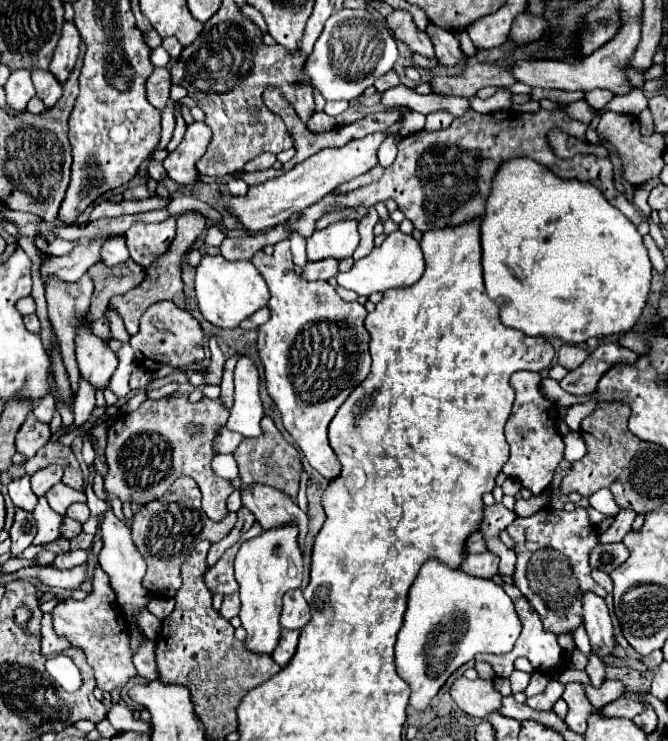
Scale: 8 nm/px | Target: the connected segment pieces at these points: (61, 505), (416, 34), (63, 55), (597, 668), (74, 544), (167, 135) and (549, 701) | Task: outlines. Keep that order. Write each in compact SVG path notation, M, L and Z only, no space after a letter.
M63 482L55 484L45 498L47 498L49 506L51 506L57 514L63 514L63 516L65 516L67 506L71 506L73 502L85 502L85 494L83 494L83 492L79 492L79 490L75 490L75 488L69 488L69 486L65 486Z
M393 10L387 16L387 26L391 28L393 36L397 40L401 40L403 44L407 44L413 52L419 52L419 54L423 54L427 58L433 58L433 44L431 44L431 40L427 38L425 32L421 32L415 26L415 22L409 16L409 12Z
M65 22L61 36L59 36L59 42L57 42L57 48L53 52L51 66L49 66L49 70L55 74L55 78L59 82L65 82L69 72L73 70L77 56L79 56L79 44L81 44L79 30L75 28L75 24Z
M591 654L591 656L589 656L589 664L587 664L585 672L589 674L589 682L591 682L591 686L593 686L593 688L599 688L599 686L605 682L605 670L607 670L605 662L603 662L599 656Z
M79 534L79 536L71 538L70 550L88 550L89 546L91 546L91 540L93 540L93 536L91 536L91 534Z
M170 99L166 107L161 111L161 138L156 149L166 148L169 143L175 127L175 102Z
M553 680L553 682L547 684L547 688L541 694L537 694L533 698L527 698L525 704L529 704L535 710L539 710L539 708L553 708L553 704L561 698L561 694L563 694L563 684L555 684L555 680Z

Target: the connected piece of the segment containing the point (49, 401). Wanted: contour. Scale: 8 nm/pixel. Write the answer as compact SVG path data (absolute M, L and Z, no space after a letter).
M49 394L45 398L41 398L41 402L35 406L33 414L41 420L41 422L51 422L53 414L55 414L55 398Z

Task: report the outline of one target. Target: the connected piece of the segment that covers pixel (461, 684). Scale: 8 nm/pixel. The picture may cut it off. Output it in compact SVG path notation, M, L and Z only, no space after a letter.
M463 676L451 686L451 698L465 714L475 718L485 718L491 712L499 712L503 702L503 694L495 688L493 680L469 680Z

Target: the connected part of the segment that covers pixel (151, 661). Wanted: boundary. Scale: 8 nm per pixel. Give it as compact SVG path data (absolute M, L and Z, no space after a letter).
M145 642L145 646L141 646L141 648L133 654L133 664L135 664L135 668L137 668L137 674L143 676L145 680L155 680L155 678L159 678L157 664L155 664L155 644L153 644L153 642Z

